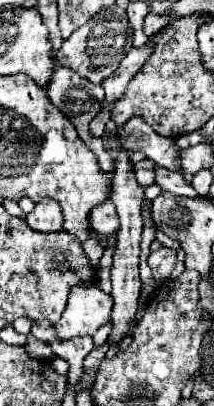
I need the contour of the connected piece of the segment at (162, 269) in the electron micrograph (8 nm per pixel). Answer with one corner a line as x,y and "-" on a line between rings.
160,247
158,251
150,253
150,257
148,257
148,265
150,265
150,269
152,269
152,277
154,277
156,281
166,279
166,277
172,273
174,265
176,265
176,249

